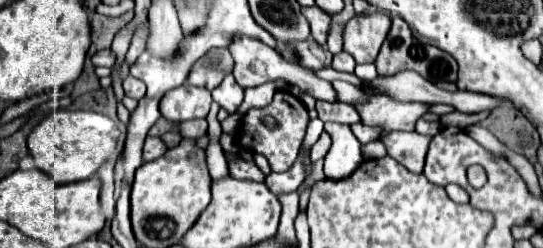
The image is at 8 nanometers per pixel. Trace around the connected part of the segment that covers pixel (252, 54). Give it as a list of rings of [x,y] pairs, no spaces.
[[[238,37],[238,41],[234,41],[234,45],[230,45],[230,53],[234,57],[234,77],[242,89],[258,87],[258,85],[268,83],[272,79],[286,79],[288,83],[298,85],[304,93],[312,95],[314,99],[324,99],[324,101],[336,101],[338,99],[334,87],[328,81],[318,79],[310,69],[304,69],[298,63],[286,61],[276,49],[270,49],[262,41],[254,41],[250,37]]]

